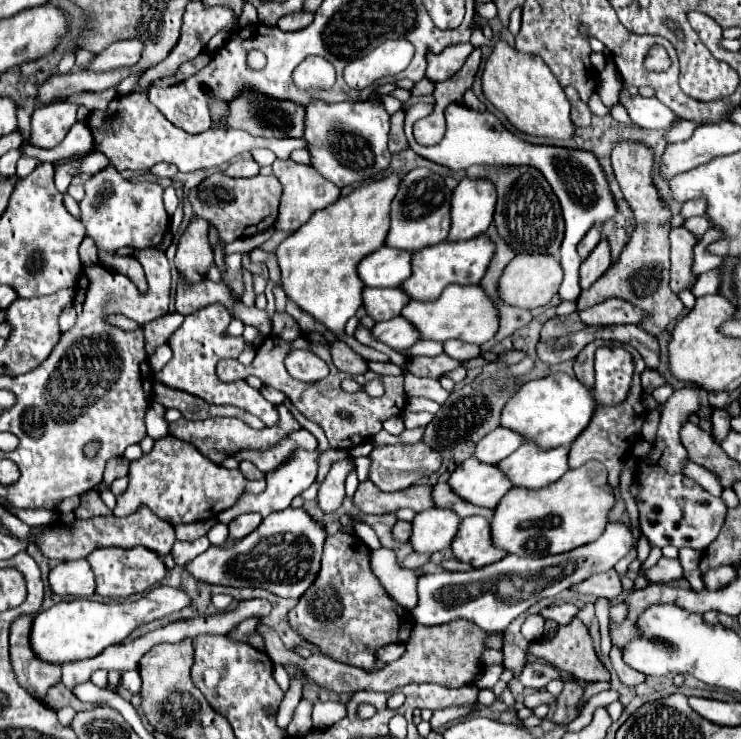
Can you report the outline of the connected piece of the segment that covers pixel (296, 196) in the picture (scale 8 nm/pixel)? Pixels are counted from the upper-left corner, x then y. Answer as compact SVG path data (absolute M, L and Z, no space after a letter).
M276 160L272 168L274 168L274 176L280 180L284 188L282 202L280 202L280 214L276 220L278 230L290 230L290 232L298 230L302 224L308 222L308 218L316 210L322 210L324 206L330 206L332 202L340 198L340 188L334 186L332 182L326 182L316 170L310 170L310 166L306 164L298 164L292 160Z

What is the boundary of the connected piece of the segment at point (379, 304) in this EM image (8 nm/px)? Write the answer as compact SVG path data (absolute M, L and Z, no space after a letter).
M366 288L364 290L366 314L372 316L376 322L400 316L402 308L408 302L410 302L410 296L406 296L406 292L400 288Z

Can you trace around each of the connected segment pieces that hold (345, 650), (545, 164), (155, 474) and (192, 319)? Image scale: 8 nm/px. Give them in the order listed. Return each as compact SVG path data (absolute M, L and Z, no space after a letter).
M336 532L326 538L320 574L314 586L310 586L310 590L300 598L298 606L290 612L290 624L296 632L300 632L300 636L306 642L316 644L324 654L332 656L334 660L346 662L350 666L360 666L364 662L364 668L366 668L366 662L370 658L370 648L378 648L378 646L386 646L394 642L404 644L410 638L414 618L406 608L402 608L396 600L392 600L386 594L384 586L374 576L370 568L370 548L356 534Z
M424 102L412 104L406 110L406 138L408 138L410 148L414 148L416 154L420 154L436 164L444 164L450 170L466 170L472 164L484 164L484 166L522 166L522 164L528 164L528 166L538 168L544 174L544 178L550 182L550 186L554 188L554 192L560 200L564 220L566 220L566 236L564 236L562 252L560 252L564 280L562 280L562 286L558 290L558 298L560 298L560 302L576 300L580 294L578 266L582 262L578 252L576 252L576 246L584 238L586 230L590 230L590 226L594 226L598 222L606 222L616 212L614 198L608 190L608 180L606 180L598 160L594 158L594 154L582 152L582 150L556 148L556 146L528 144L528 142L520 140L518 136L514 136L510 130L506 130L504 124L492 112L474 112L462 104L446 106L444 116L446 116L448 126L446 126L444 138L436 146L420 146L412 136L412 126L416 120L420 120L424 116L428 116L428 104L424 104Z
M174 436L156 440L150 454L142 456L140 460L130 462L128 478L130 478L130 484L128 484L126 492L116 496L114 516L130 516L140 506L146 506L156 516L168 520L174 526L216 518L222 510L226 510L228 506L234 506L234 502L240 498L240 494L264 490L262 480L248 482L242 476L239 468L226 470L224 466L218 466L218 464L210 462L206 456L202 456L194 444L182 442Z
M210 304L190 316L186 316L184 324L170 336L168 346L172 348L172 360L158 372L154 378L168 388L188 392L206 400L208 404L232 404L254 416L258 416L266 426L276 426L278 412L276 408L260 394L260 390L250 388L246 382L224 384L216 376L216 362L222 358L236 358L244 350L244 338L232 338L226 334L232 316L224 304Z

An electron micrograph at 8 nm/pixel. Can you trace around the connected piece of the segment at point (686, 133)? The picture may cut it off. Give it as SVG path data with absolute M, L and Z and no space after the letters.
M682 120L677 126L671 128L665 135L666 140L669 143L681 142L689 139L694 130L699 127L700 124L693 121Z

